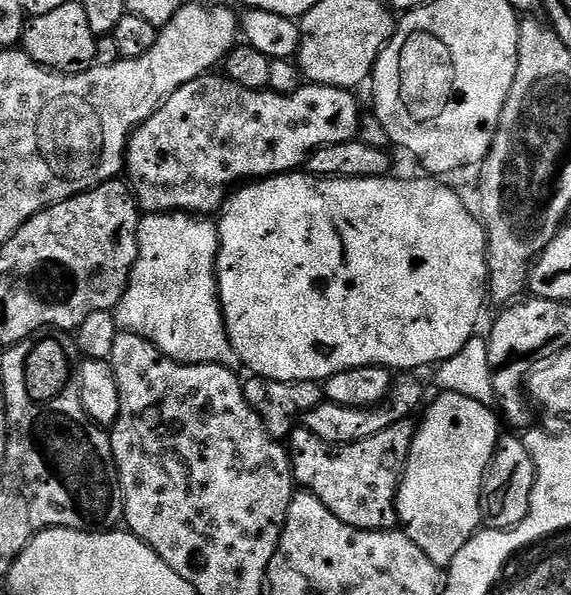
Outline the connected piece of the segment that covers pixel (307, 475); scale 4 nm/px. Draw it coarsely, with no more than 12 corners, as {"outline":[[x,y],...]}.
{"outline":[[413,417],[333,446],[288,439],[294,481],[357,530],[393,530]]}

